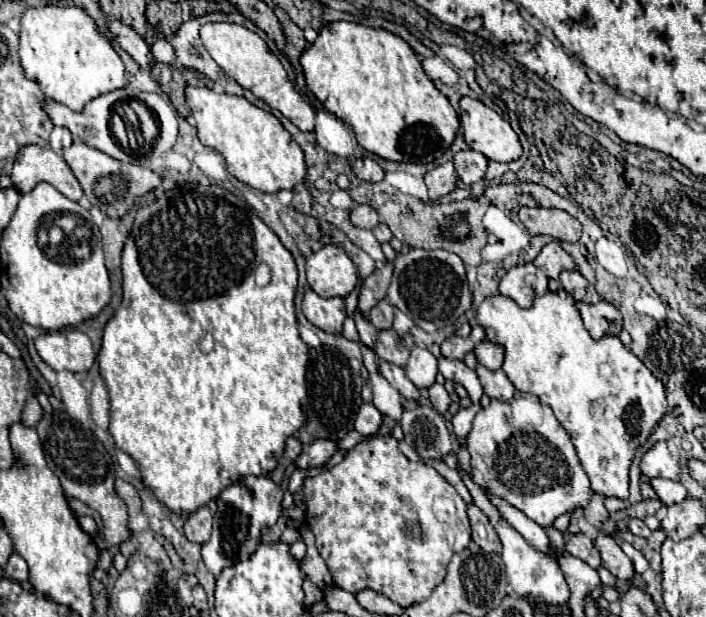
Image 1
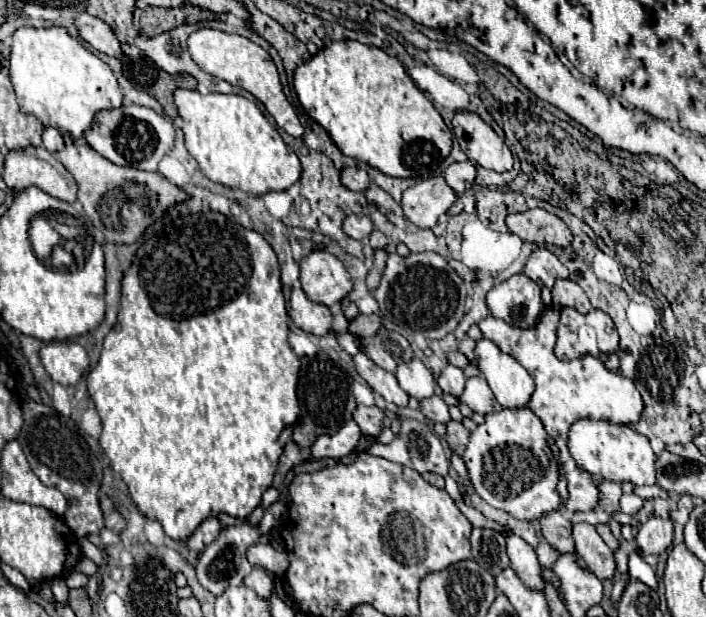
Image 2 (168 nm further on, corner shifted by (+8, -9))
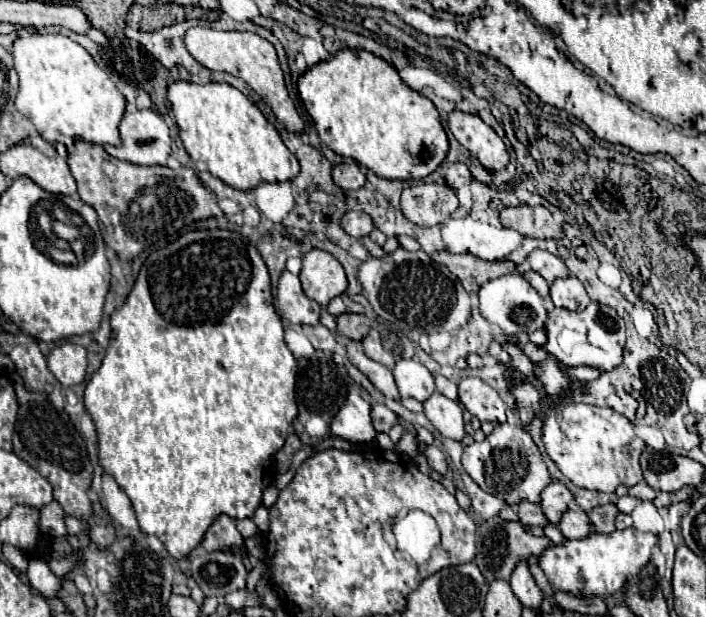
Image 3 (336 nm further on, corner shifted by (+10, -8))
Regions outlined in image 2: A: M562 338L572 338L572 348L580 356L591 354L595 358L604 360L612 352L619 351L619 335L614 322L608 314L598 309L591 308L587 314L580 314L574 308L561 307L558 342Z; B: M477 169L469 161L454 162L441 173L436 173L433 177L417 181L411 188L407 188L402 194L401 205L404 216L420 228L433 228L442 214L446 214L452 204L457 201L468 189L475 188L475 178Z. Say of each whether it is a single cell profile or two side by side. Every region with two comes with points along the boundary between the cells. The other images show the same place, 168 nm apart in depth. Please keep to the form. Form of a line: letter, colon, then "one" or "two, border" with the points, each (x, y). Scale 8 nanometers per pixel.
A: one
B: two, border (441, 172), (447, 185), (458, 197)

